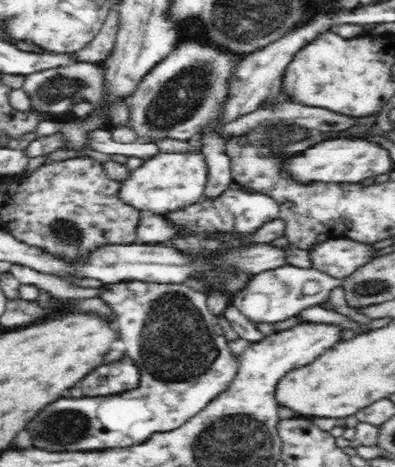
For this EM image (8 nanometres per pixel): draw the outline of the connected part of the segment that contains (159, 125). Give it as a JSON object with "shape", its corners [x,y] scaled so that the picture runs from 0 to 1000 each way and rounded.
{"shape":[[[456,88],[446,105],[397,135],[322,208],[329,276],[365,306],[430,296],[466,302],[527,268],[557,242],[577,203],[577,169],[613,122],[547,99]]]}

